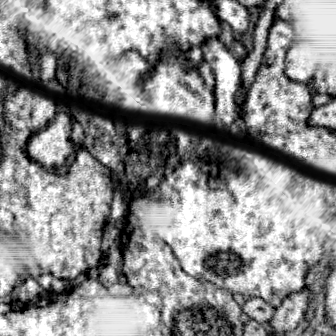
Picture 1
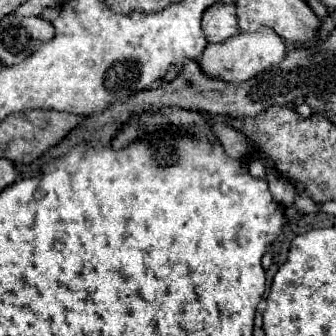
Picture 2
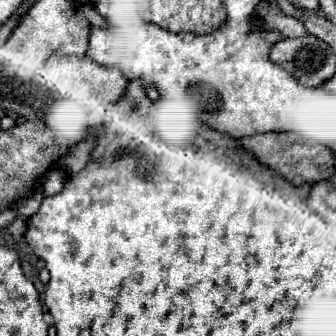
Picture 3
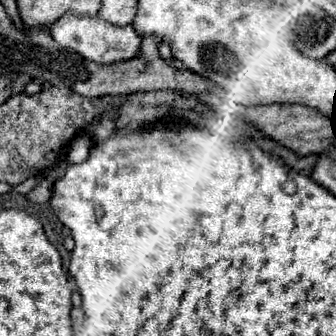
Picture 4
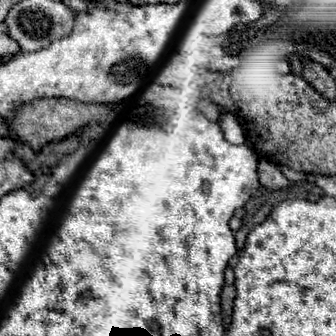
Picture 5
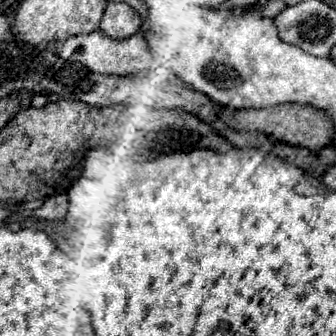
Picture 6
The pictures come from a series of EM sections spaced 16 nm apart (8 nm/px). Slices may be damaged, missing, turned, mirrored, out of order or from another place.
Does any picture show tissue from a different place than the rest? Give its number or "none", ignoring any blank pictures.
1

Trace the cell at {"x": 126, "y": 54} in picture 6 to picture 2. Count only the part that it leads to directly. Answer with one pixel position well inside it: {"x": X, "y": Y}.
{"x": 237, "y": 61}

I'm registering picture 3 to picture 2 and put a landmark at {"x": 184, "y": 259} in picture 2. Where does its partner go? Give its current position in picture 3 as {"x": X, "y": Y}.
{"x": 126, "y": 273}

